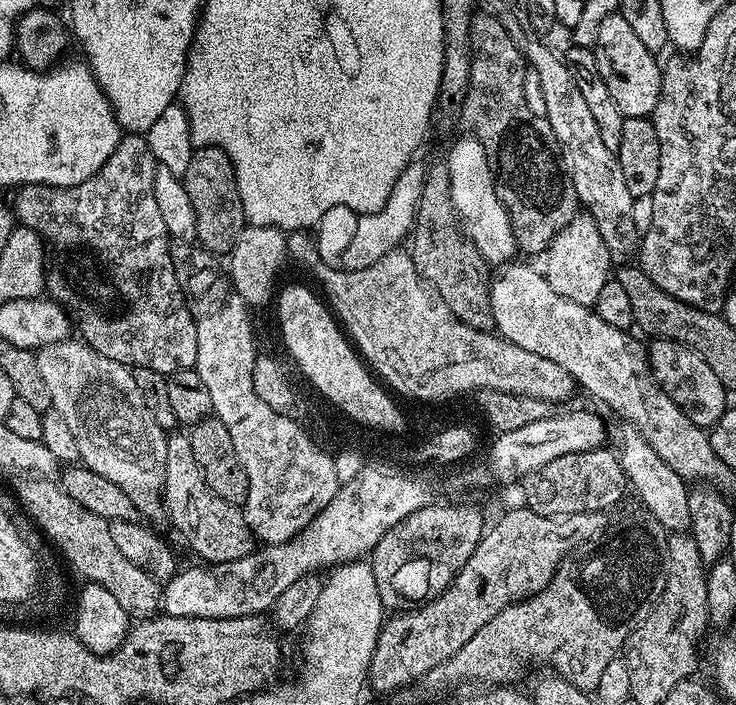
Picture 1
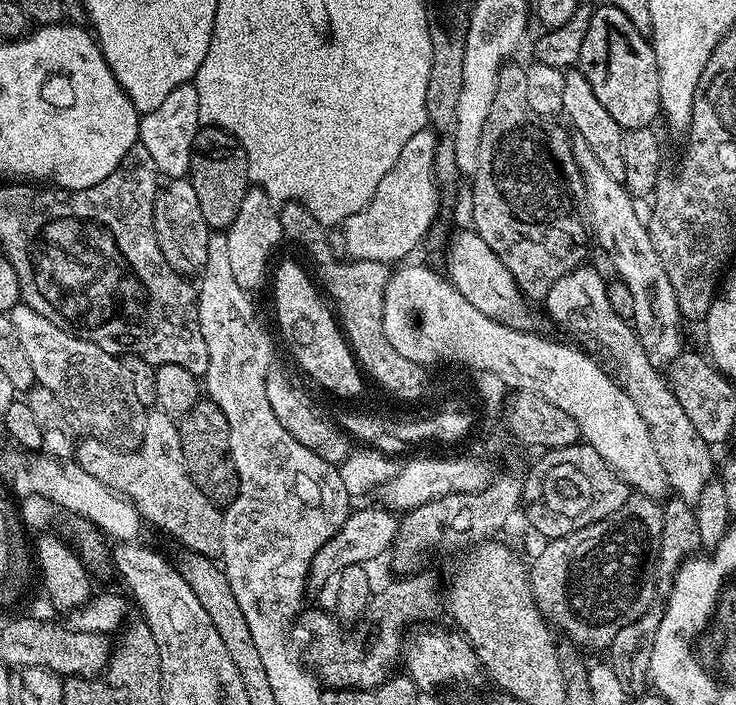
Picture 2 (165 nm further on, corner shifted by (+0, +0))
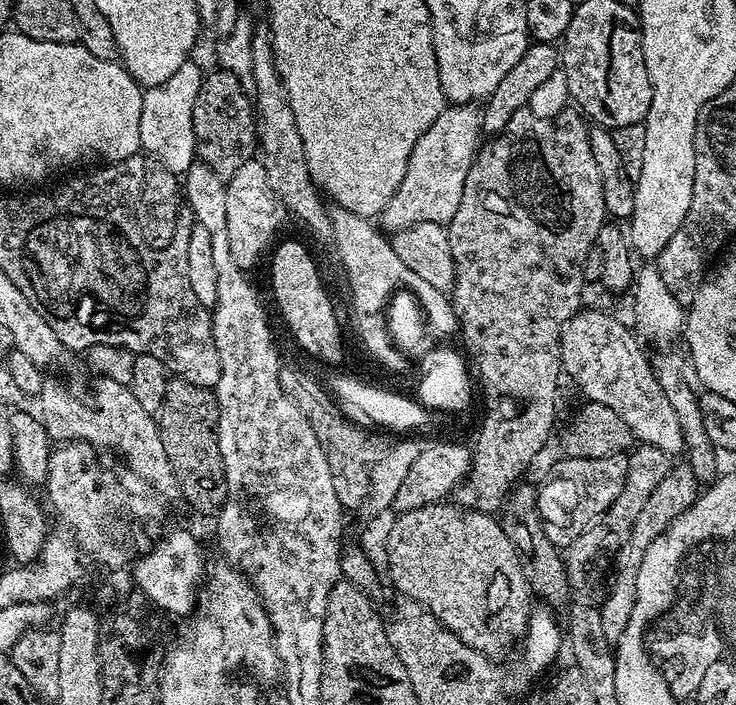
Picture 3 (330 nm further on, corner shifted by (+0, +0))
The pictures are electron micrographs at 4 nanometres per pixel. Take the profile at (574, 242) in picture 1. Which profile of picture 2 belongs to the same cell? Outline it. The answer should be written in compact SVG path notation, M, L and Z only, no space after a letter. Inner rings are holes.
M581 266L558 278L558 282L549 284L548 294L543 297L542 304L548 307L554 323L573 332L577 341L589 340L597 344L612 359L616 367L615 379L630 402L638 406L638 414L642 414L642 422L646 422L650 438L654 438L654 450L658 450L662 470L666 470L669 489L679 499L695 502L698 494L702 494L702 486L713 479L713 449L704 441L702 434L694 430L694 422L690 422L686 410L682 410L682 402L678 402L661 369L650 366L650 358L646 358L646 350L642 350L642 342L636 337L635 328L629 321L614 314L614 306L610 306L608 297L608 286L609 281L600 278L590 266Z

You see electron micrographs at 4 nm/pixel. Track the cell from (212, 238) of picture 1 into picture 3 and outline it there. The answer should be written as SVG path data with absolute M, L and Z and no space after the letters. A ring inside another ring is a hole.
M217 67L215 71L205 75L202 86L198 86L198 98L194 98L194 138L199 163L210 166L214 174L227 178L238 170L238 166L257 155L257 115L253 97L247 87L244 89L245 81L222 67Z

